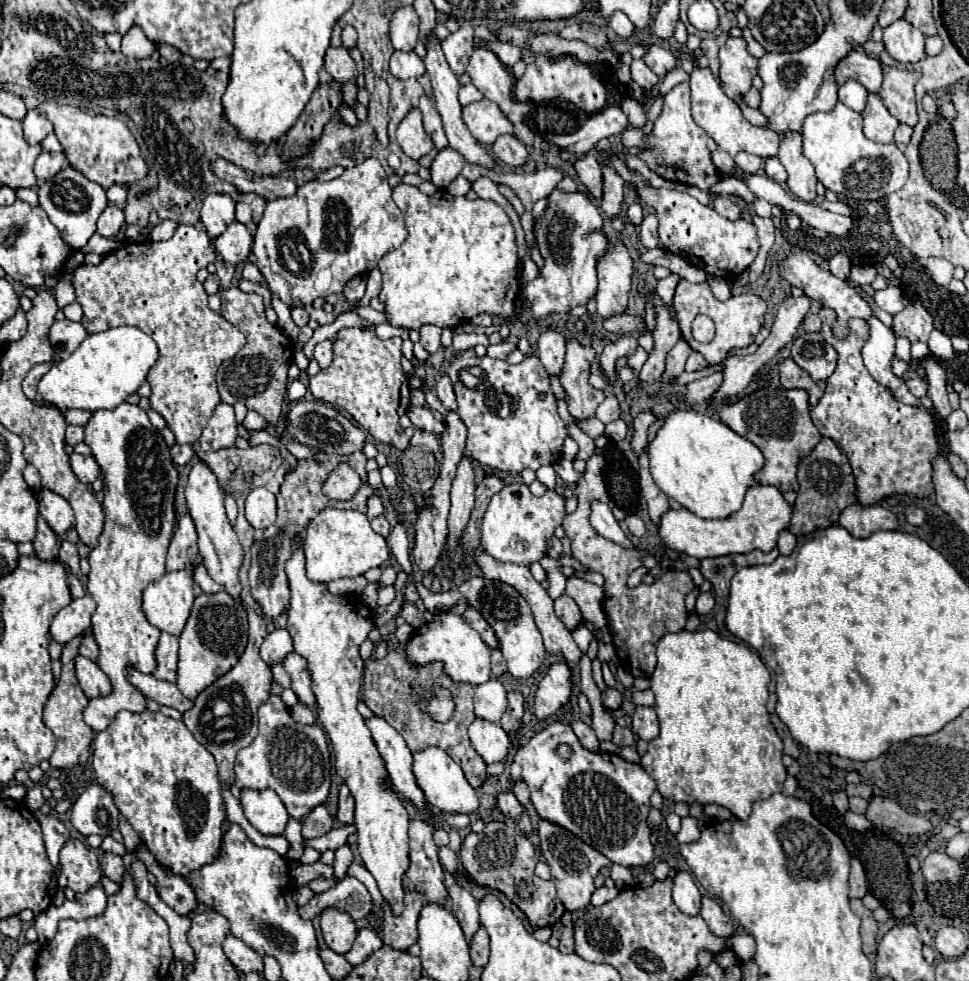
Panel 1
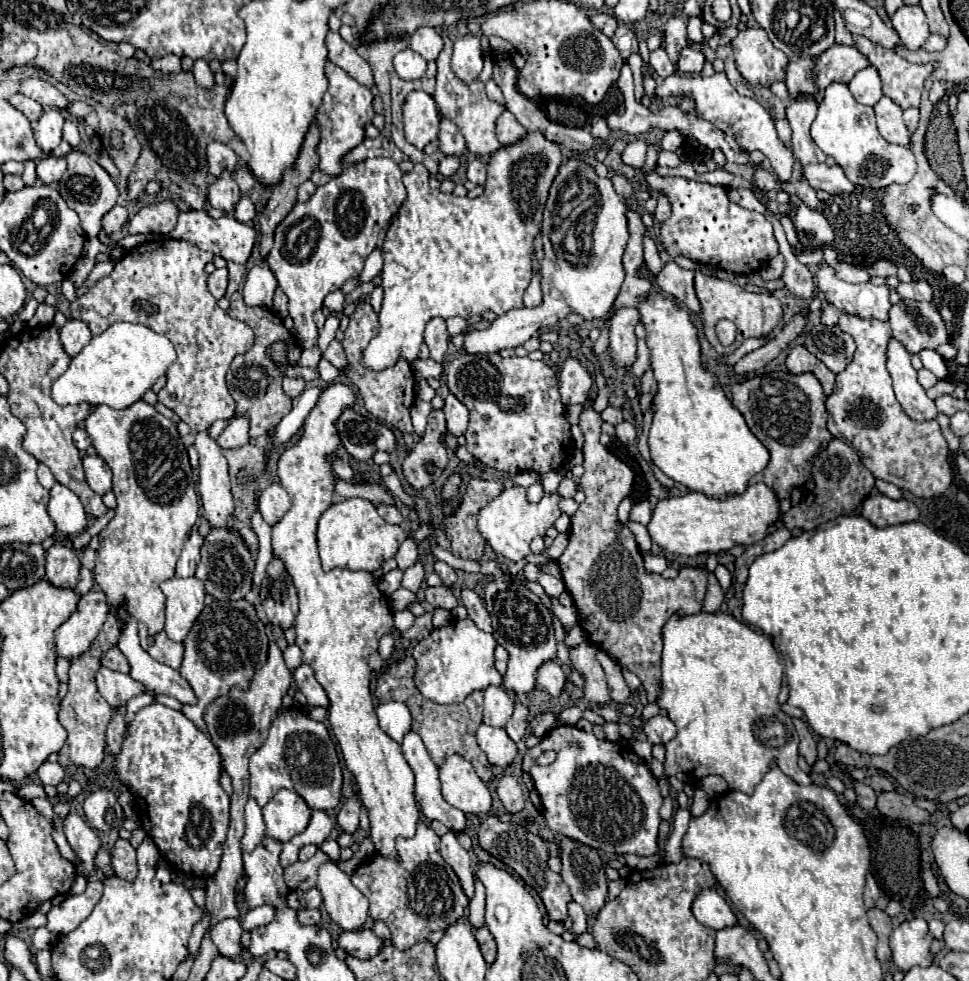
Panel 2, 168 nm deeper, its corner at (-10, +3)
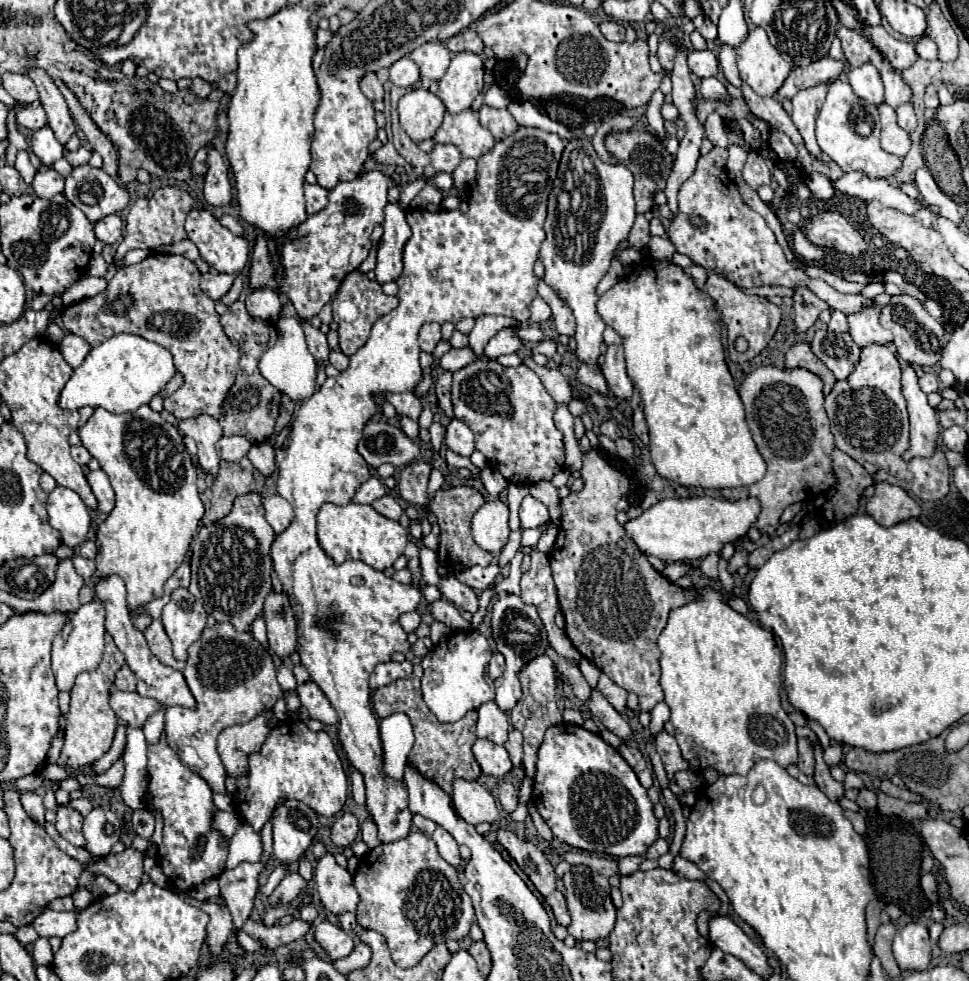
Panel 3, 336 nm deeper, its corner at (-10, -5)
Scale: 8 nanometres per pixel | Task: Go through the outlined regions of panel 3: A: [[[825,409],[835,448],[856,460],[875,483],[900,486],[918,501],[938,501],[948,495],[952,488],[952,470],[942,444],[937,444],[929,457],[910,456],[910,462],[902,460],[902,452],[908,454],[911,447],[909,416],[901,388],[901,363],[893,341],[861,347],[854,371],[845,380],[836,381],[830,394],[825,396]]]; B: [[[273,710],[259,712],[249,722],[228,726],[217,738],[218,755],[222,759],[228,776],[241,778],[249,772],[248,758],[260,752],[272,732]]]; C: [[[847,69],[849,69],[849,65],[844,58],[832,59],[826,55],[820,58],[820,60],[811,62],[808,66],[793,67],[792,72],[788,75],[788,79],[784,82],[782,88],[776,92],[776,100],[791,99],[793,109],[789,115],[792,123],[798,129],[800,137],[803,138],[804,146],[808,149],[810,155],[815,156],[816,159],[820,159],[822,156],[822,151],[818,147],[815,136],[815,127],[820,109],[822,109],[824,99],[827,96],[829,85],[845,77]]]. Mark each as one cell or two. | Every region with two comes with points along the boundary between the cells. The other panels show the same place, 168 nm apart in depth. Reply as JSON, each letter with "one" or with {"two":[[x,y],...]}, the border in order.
{"A":"one","B":"one","C":{"two":[[828,85],[826,83],[819,83],[811,87],[805,87],[790,98]]}}

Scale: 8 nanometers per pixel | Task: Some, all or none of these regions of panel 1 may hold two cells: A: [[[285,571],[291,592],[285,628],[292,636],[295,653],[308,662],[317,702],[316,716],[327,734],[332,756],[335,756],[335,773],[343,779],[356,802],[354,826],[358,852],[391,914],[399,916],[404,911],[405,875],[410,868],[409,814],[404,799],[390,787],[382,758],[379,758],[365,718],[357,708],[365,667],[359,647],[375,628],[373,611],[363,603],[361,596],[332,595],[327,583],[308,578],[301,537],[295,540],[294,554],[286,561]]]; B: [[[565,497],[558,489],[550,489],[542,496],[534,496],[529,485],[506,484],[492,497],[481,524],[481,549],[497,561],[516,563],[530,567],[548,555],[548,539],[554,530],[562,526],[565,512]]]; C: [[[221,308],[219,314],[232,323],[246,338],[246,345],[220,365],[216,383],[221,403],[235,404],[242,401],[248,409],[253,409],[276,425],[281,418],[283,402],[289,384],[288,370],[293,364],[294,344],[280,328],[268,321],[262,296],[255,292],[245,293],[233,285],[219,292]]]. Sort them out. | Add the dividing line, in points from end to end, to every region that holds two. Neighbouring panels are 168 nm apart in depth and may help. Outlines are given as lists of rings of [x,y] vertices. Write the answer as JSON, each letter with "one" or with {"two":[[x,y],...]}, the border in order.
{"A":"one","B":"one","C":"one"}

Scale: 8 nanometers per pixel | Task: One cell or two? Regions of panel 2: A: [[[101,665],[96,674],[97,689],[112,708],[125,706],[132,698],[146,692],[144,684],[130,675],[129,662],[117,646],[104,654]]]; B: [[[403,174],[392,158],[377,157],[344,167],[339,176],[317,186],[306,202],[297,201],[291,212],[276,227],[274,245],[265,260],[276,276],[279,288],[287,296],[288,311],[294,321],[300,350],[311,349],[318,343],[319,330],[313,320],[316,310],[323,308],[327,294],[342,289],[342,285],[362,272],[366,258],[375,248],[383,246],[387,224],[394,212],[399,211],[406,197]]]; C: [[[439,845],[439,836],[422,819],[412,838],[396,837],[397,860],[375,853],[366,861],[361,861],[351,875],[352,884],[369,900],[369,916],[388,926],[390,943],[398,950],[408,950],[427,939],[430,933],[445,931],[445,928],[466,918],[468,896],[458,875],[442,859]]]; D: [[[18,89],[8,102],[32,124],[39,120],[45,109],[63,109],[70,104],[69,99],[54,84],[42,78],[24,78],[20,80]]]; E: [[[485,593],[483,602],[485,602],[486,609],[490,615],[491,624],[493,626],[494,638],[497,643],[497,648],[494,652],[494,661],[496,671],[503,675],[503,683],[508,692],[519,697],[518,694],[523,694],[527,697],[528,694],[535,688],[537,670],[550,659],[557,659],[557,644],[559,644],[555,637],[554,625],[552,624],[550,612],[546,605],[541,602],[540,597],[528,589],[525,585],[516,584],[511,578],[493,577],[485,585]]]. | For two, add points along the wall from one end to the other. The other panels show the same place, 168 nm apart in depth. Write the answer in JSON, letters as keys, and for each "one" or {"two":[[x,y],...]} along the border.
{"A":{"two":[[102,666],[115,671],[128,673]]},"B":"one","C":"one","D":{"two":[[18,91],[27,97],[35,99],[45,108]]},"E":{"two":[[497,645],[499,644],[508,655],[503,675]]}}

